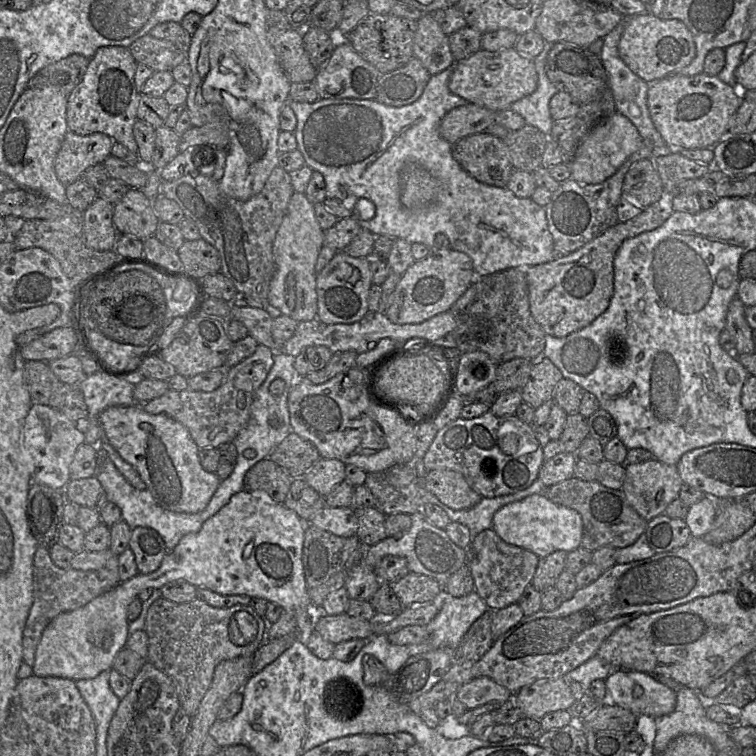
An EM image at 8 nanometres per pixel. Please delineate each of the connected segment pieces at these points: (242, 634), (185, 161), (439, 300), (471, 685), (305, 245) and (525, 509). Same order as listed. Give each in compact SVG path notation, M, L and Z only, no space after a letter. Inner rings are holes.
M159 598L150 605L146 615L146 661L174 681L180 708L193 717L211 685L215 667L223 660L255 653L262 643L269 640L271 624L249 605L218 608L197 598L186 603Z
M201 145L189 147L180 152L160 171L162 181L172 181L188 174L195 174L199 172L202 165L211 164L217 166L217 159L210 163L211 153L207 146ZM199 152L203 153L195 158Z
M432 249L422 260L415 261L401 276L394 291L387 296L383 313L395 324L416 324L450 310L452 305L476 281L472 259L465 253Z
M483 676L462 685L456 697L467 709L474 709L485 704L501 705L514 695L506 687L493 679Z
M295 192L289 202L286 215L276 234L273 243L275 272L270 283L268 303L278 308L283 315L296 321L304 322L317 318L317 292L315 264L321 248L324 246L324 230L321 228L315 215L315 207L304 193Z
M534 494L500 508L493 516L492 529L505 542L542 558L555 551L571 552L581 547L583 523L577 511L553 503L544 494Z

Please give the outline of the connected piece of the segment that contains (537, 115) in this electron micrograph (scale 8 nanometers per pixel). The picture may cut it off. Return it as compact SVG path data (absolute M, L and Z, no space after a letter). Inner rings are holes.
M546 43L543 50L533 59L538 83L533 93L515 101L509 110L521 115L527 125L535 126L544 134L551 132L554 120L550 114L550 100L559 91L545 73L545 63L551 43Z

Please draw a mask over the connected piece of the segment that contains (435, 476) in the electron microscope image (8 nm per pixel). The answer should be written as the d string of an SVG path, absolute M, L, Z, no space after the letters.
M449 469L428 471L421 480L421 485L454 510L470 509L482 499L461 473Z

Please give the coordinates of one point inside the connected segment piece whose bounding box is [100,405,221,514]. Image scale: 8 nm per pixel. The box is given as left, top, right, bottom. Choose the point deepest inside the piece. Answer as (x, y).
(162, 451)

